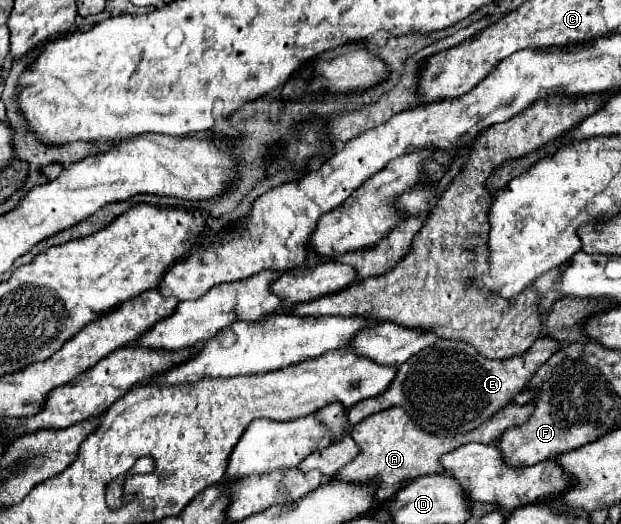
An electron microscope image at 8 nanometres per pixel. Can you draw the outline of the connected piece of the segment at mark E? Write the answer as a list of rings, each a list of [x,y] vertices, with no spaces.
[[[538,338],[524,354],[516,354],[512,358],[506,360],[490,360],[480,356],[472,344],[468,342],[454,342],[454,340],[438,340],[434,346],[428,346],[428,352],[422,350],[420,354],[412,356],[408,362],[398,366],[398,374],[394,376],[392,384],[378,396],[374,398],[366,398],[362,402],[358,402],[356,406],[352,406],[348,410],[348,420],[350,424],[358,424],[364,418],[382,412],[386,408],[392,406],[400,406],[410,418],[412,422],[416,422],[416,426],[420,426],[424,432],[428,434],[438,434],[438,436],[456,436],[456,434],[466,434],[478,426],[482,426],[486,420],[490,420],[496,412],[500,412],[500,408],[504,408],[506,404],[510,404],[514,400],[516,394],[520,394],[524,390],[524,386],[528,384],[528,380],[532,378],[532,374],[560,348],[558,342],[550,340],[550,338]]]

